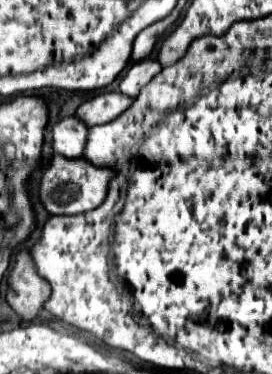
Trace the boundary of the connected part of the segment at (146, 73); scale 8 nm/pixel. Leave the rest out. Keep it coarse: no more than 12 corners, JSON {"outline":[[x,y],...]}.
{"outline":[[154,59],[132,63],[118,83],[118,91],[136,97],[158,71]]}

